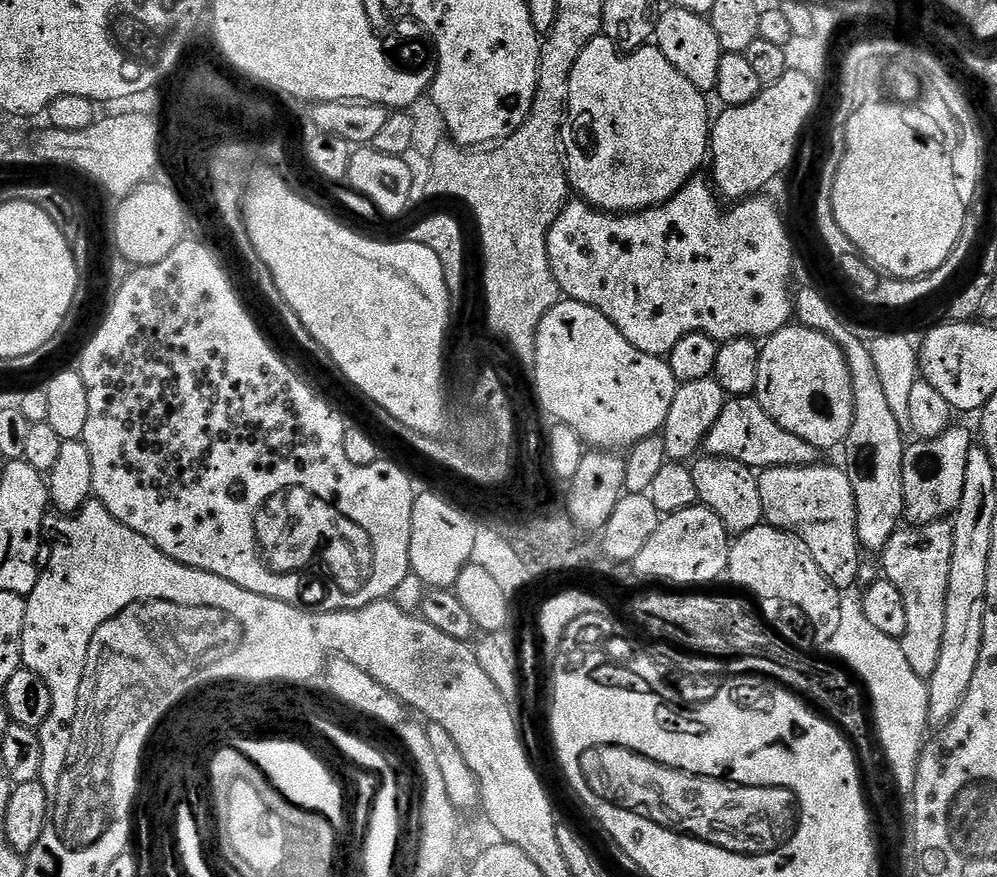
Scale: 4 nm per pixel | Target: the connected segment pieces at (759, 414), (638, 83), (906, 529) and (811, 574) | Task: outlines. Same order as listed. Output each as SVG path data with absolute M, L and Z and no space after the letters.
M755 395L725 399L718 422L714 422L710 434L706 434L703 451L709 456L725 456L734 462L742 462L753 470L806 466L819 464L822 460L821 449L810 446L810 442L798 438L798 434L790 434L790 430L782 430L782 426L762 410Z
M598 35L594 37L582 50L582 54L578 54L578 62L574 62L574 70L570 70L570 94L568 95L568 111L567 115L572 116L576 120L580 120L583 116L588 116L588 120L592 123L592 153L584 152L579 156L576 152L569 151L566 156L568 182L573 189L576 188L581 197L587 200L593 208L601 208L603 212L615 212L623 214L626 212L642 212L646 208L657 208L659 204L665 204L670 198L674 198L674 194L678 194L680 190L688 185L688 181L697 175L696 172L700 167L705 166L710 156L710 116L708 118L708 100L709 97L705 93L700 92L694 86L694 82L690 82L686 78L682 78L682 74L678 74L678 70L674 70L674 66L670 66L670 62L666 62L666 58L660 53L659 48L655 46L645 46L636 49L634 52L625 54L621 49L617 48L616 43L606 35Z
M947 519L932 524L904 526L895 532L882 551L883 579L894 582L906 606L906 634L899 641L914 673L923 678L938 670L938 654L942 654L942 630L946 627L946 586L950 586L950 558L954 555L954 534Z
M767 522L754 526L754 530L739 533L728 549L726 576L738 587L745 588L740 590L753 592L760 600L777 600L780 604L797 608L808 619L821 646L829 645L837 633L842 619L839 605L841 589L835 588L826 574L818 570L818 562L814 562L810 550L806 550L806 546L792 533L773 528Z

